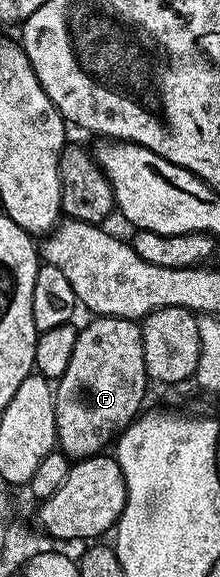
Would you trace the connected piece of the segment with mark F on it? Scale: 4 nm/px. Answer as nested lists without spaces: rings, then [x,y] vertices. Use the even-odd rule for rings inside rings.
[[[100,317],[91,319],[87,326],[78,330],[69,367],[57,380],[55,391],[55,439],[58,448],[68,458],[82,459],[104,452],[119,434],[140,416],[139,408],[147,397],[149,378],[146,373],[141,328],[130,317]]]

